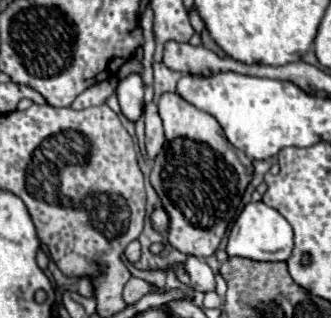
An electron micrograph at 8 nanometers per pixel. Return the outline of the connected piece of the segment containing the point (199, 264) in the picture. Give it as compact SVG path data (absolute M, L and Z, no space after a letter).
M188 257L186 259L186 271L190 273L190 287L194 291L200 293L208 293L216 289L216 281L214 281L214 273L208 267L208 263L204 259L198 257Z

